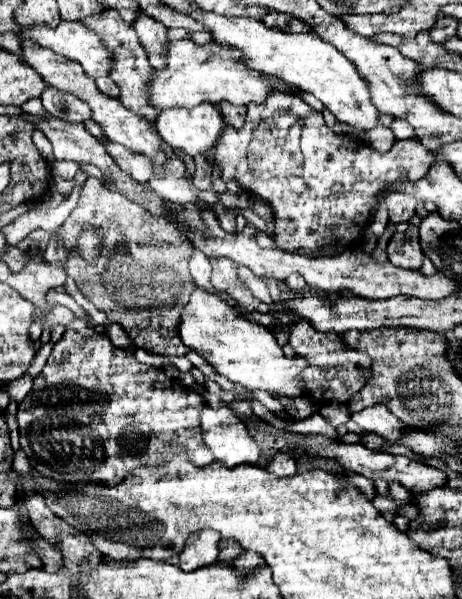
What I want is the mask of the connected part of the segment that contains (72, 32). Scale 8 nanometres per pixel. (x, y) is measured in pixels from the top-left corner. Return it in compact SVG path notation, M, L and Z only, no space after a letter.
M62 20L54 30L46 24L34 24L34 26L20 26L20 32L18 32L20 40L32 40L34 44L40 44L42 48L50 48L54 50L56 54L68 58L68 60L76 60L82 64L84 72L92 78L98 78L98 76L106 76L110 72L110 56L106 52L106 48L102 48L100 44L100 38L90 32L88 28L84 28L80 22L66 22Z

